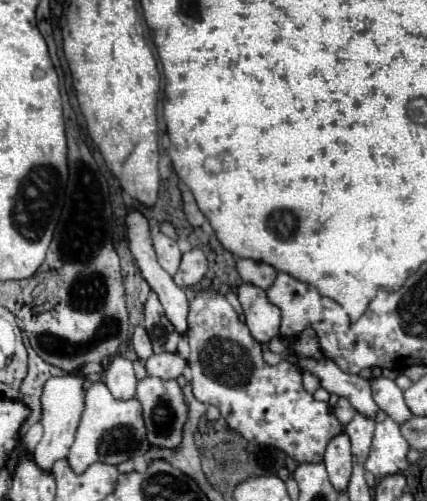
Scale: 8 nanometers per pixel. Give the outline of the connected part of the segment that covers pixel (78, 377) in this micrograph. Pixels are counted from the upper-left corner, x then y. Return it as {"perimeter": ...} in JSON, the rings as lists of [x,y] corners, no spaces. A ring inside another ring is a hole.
{"perimeter":[[[80,368],[78,372],[72,372],[72,374],[52,376],[44,384],[42,398],[40,398],[42,400],[42,420],[40,422],[44,428],[44,436],[34,450],[34,460],[44,470],[52,470],[52,464],[56,460],[68,456],[68,450],[74,442],[78,424],[80,424],[80,416],[84,412],[84,396],[86,396],[84,382],[86,382],[86,374]]]}

